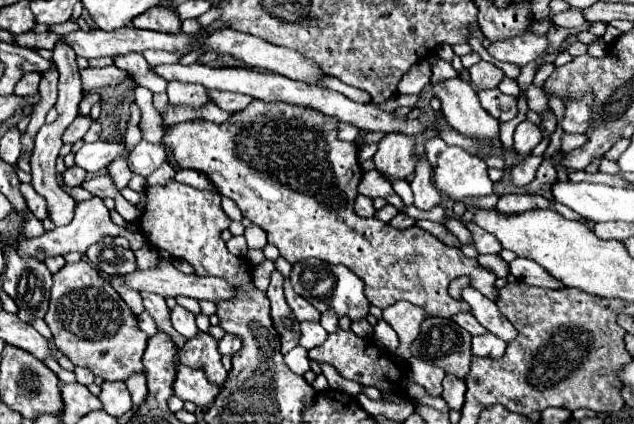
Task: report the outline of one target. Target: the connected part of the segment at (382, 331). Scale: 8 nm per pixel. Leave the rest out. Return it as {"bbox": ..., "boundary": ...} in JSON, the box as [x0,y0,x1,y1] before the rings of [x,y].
{"bbox":[373,320,399,352],"boundary":[[[379,320],[375,326],[373,326],[373,338],[389,352],[393,352],[397,346],[399,346],[399,338],[397,338],[397,332],[383,320]]]}

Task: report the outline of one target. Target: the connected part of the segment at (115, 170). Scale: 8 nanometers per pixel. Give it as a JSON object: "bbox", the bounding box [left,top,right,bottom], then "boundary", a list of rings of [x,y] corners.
{"bbox":[107,156,131,190],"boundary":[[[127,156],[117,158],[117,162],[111,162],[111,166],[107,168],[107,172],[109,172],[109,176],[113,176],[115,186],[119,190],[125,188],[129,184],[129,180],[131,180],[131,170],[127,168]]]}

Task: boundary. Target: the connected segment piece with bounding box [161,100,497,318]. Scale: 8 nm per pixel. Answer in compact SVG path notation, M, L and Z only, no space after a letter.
M255 100L245 110L235 112L223 124L193 120L169 128L165 126L161 144L171 152L181 170L191 168L203 172L221 196L231 198L245 218L267 232L269 244L273 244L291 264L303 258L319 258L331 264L347 266L365 282L365 296L373 306L387 308L399 300L407 300L423 310L429 310L429 314L451 318L453 314L467 310L463 300L453 300L447 294L449 282L457 276L471 276L471 286L475 286L483 296L495 300L497 276L477 266L477 260L467 258L459 248L445 246L417 226L397 230L377 218L361 218L353 212L357 184L363 178L363 170L357 160L359 146L355 142L339 140L337 126L339 120L313 108Z

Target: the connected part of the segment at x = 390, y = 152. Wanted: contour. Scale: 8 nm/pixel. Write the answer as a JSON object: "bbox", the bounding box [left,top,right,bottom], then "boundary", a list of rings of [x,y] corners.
{"bbox":[375,134,415,180],"boundary":[[[385,134],[379,142],[379,150],[375,154],[375,168],[381,174],[407,180],[409,174],[415,172],[415,140],[405,134]]]}

